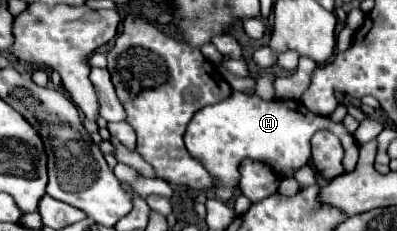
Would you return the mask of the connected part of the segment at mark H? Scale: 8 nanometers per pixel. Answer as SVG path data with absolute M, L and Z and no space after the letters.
M233 90L227 100L201 108L187 126L185 146L191 156L199 160L211 174L215 196L227 202L233 198L233 192L239 186L239 164L245 158L267 164L277 178L291 178L295 170L311 160L311 138L317 130L329 130L341 138L345 150L343 168L345 172L351 172L357 164L359 148L343 124L335 124L327 116L309 112L297 100L289 100L289 104L283 100L265 102L251 92Z

